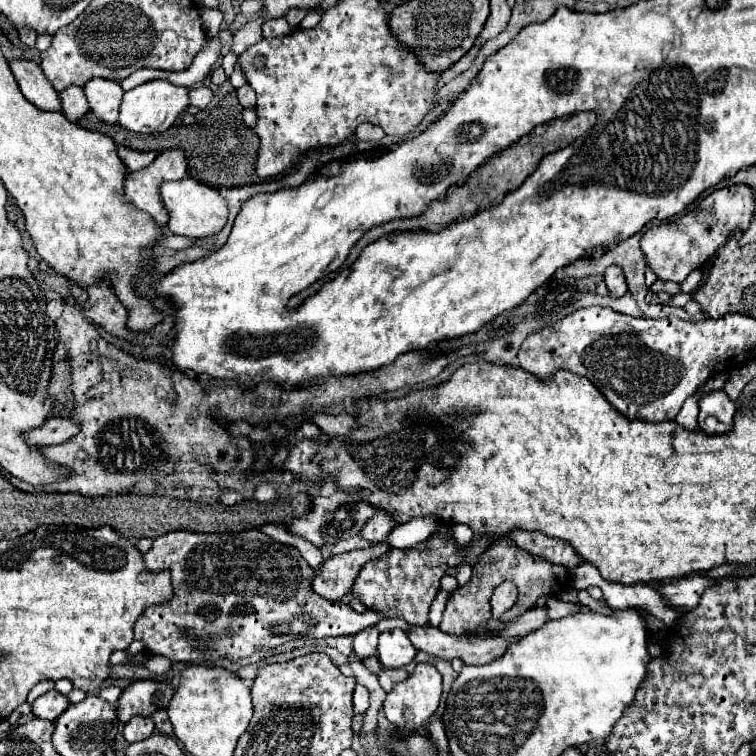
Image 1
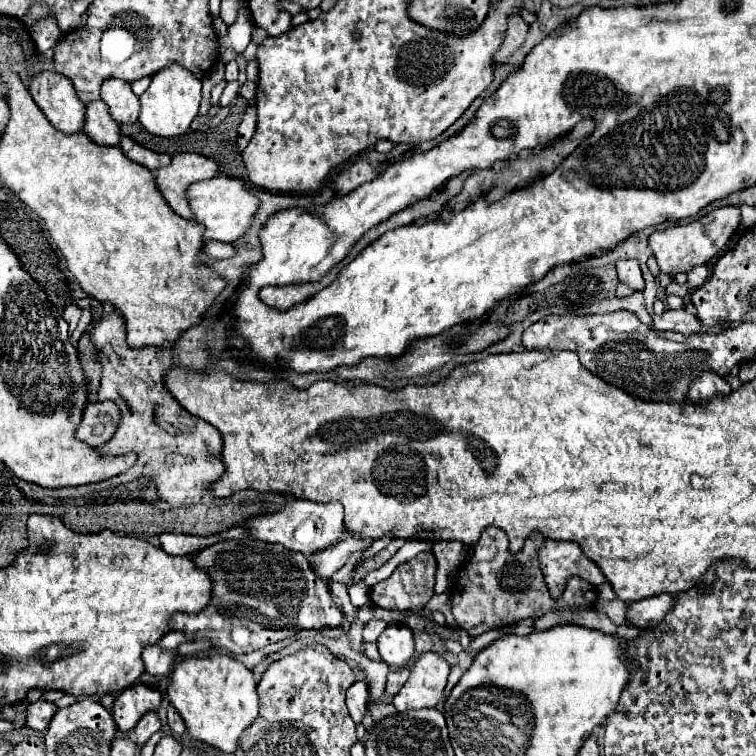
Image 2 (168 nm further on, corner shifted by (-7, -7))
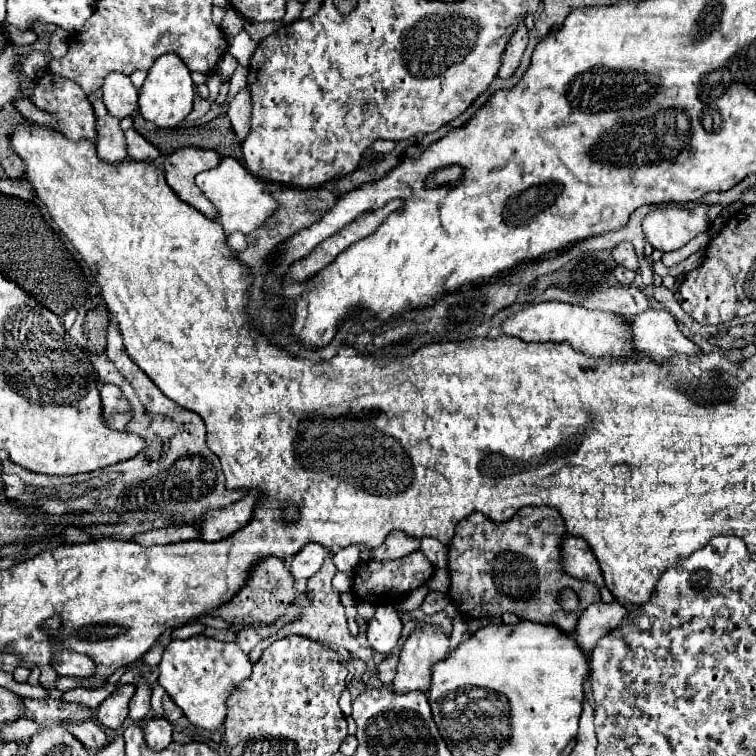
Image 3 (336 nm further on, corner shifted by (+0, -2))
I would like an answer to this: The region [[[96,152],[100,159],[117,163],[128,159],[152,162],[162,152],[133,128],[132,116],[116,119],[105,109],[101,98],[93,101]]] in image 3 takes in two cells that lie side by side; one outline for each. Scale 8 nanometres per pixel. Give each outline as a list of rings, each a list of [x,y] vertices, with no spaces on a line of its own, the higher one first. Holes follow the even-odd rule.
[[[96,98],[91,104],[95,115],[96,138],[94,144],[97,155],[100,159],[110,161],[110,163],[128,160],[120,119],[116,119],[107,112],[101,98]]]
[[[132,116],[121,119],[120,127],[125,137],[127,156],[130,160],[152,162],[162,154],[157,147],[145,140],[133,128]]]

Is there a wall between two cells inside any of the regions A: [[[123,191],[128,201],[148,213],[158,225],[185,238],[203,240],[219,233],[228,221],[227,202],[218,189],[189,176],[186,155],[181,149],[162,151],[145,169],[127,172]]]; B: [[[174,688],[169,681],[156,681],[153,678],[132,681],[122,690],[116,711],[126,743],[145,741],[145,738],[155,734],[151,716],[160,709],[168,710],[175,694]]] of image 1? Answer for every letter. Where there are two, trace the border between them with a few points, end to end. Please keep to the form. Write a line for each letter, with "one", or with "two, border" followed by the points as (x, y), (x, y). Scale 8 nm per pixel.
A: two, border (188, 176), (164, 181), (159, 186), (160, 201), (168, 214), (166, 228)
B: two, border (150, 717), (136, 715), (122, 725)

